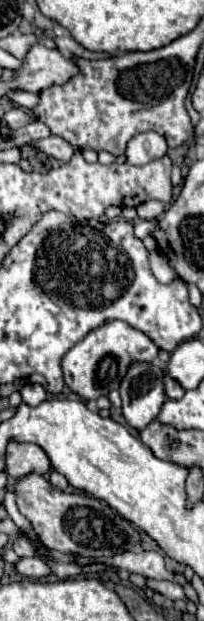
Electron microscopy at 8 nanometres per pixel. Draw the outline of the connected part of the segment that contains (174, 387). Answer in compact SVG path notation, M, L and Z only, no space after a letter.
M166 378L164 384L166 384L166 388L164 388L166 396L172 398L172 400L180 400L184 396L184 392L186 392L178 382L172 382L172 378Z

